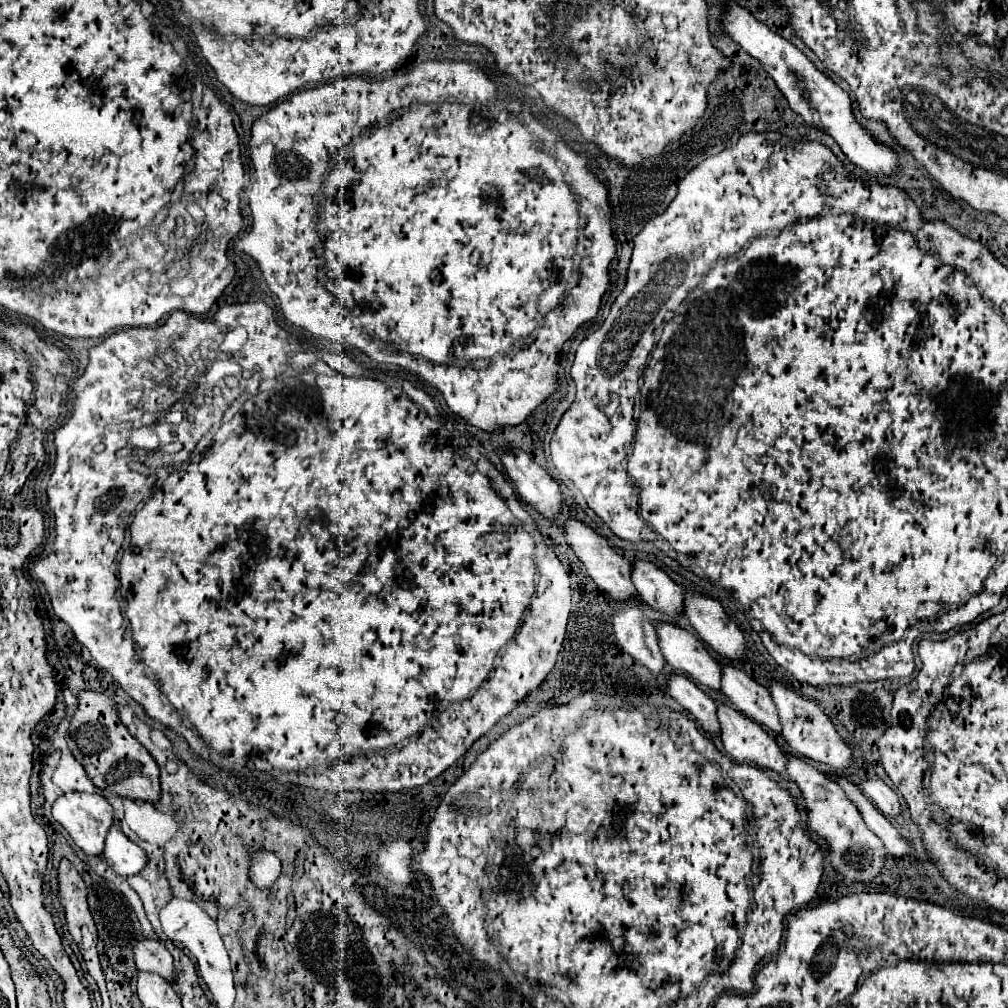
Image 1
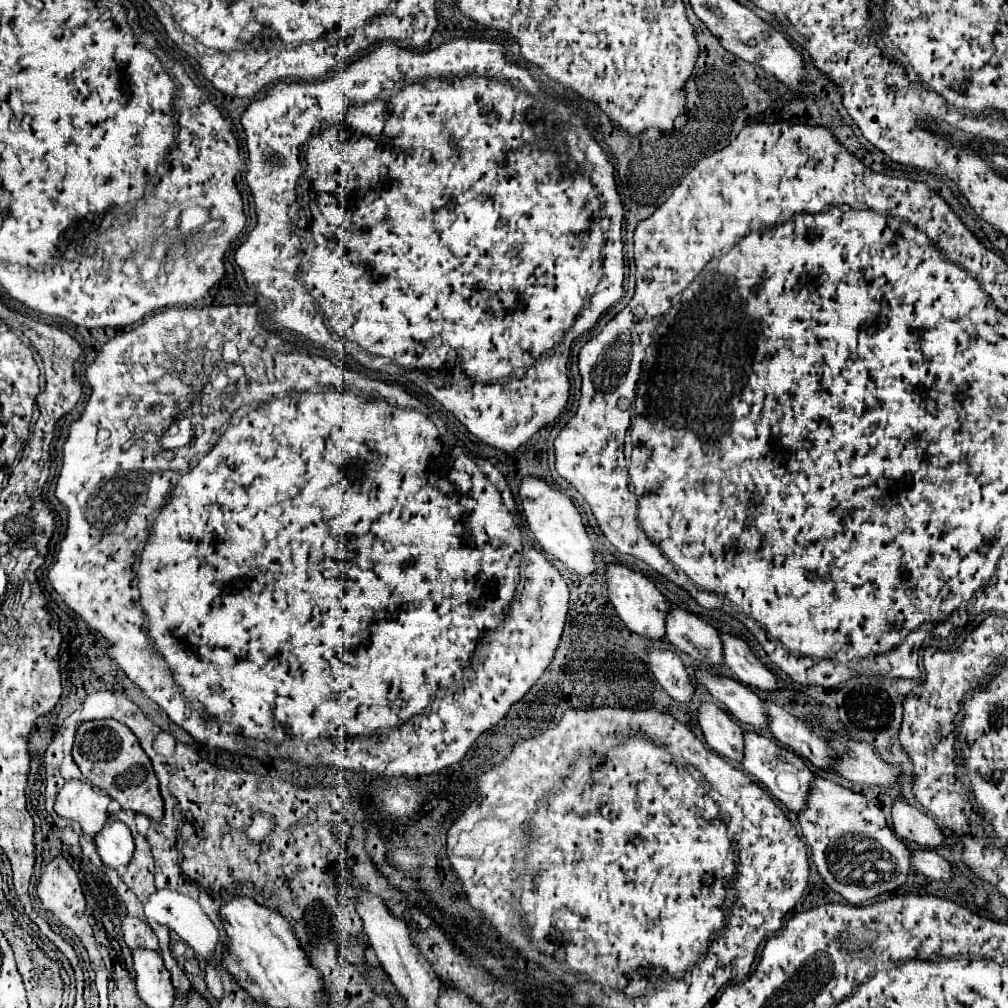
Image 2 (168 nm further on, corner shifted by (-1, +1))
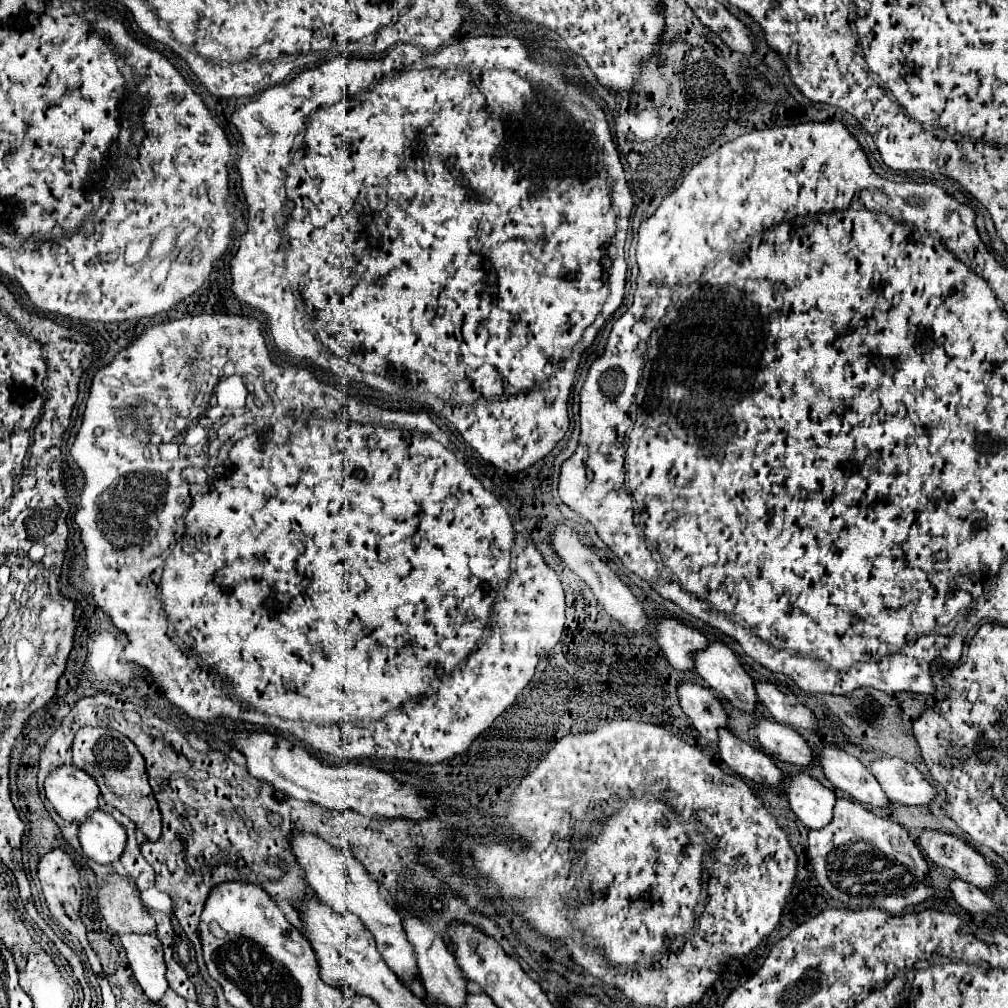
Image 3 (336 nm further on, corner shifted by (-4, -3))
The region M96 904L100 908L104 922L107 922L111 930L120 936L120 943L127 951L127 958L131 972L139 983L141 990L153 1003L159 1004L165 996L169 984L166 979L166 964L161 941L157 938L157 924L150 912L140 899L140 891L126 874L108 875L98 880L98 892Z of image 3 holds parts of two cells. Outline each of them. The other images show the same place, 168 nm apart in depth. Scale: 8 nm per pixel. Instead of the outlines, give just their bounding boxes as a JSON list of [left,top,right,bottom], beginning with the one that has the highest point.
[[96,874,157,935],[120,934,169,1004]]

